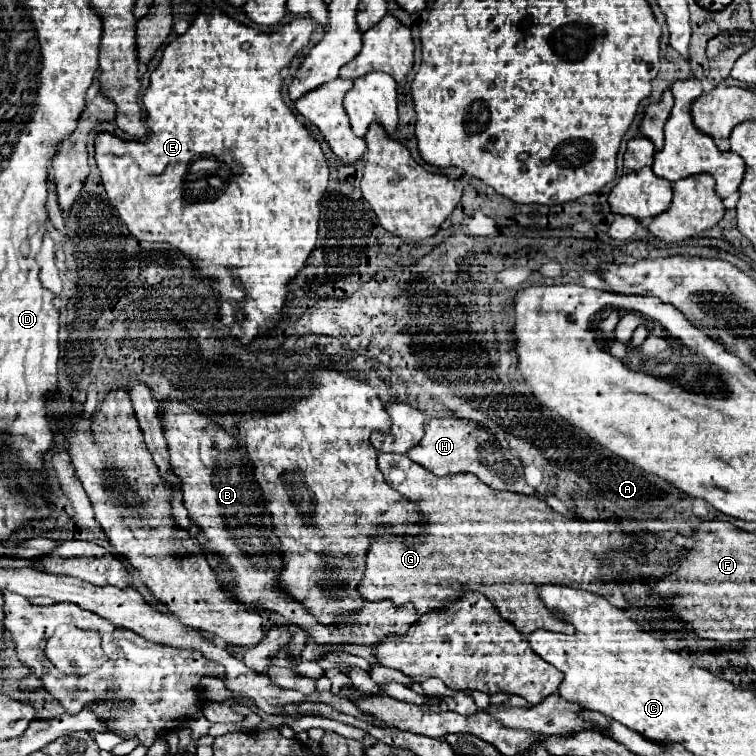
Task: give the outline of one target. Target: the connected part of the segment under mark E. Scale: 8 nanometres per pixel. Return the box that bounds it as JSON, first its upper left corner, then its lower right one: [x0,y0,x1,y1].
[95,10,329,344]

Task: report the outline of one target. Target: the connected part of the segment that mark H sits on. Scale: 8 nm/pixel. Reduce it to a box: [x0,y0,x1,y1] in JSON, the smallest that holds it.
[407,418,523,494]

